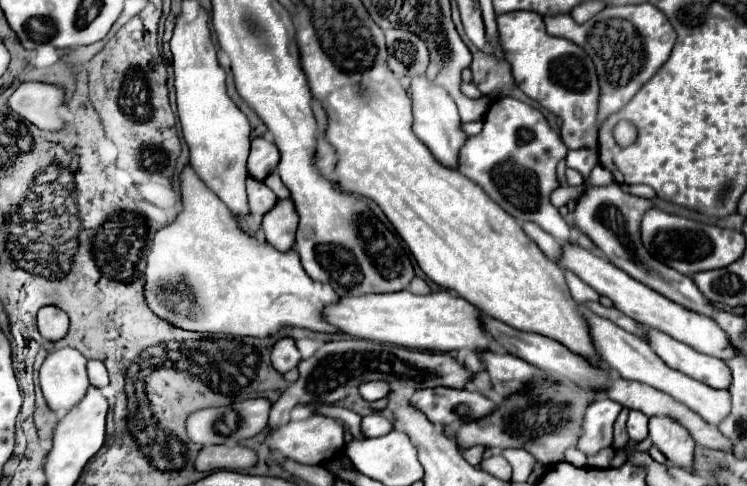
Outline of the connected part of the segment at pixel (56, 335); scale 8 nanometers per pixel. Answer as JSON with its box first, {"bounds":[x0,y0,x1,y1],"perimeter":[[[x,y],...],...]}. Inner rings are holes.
{"bounds":[38,306,68,340],"perimeter":[[[42,306],[38,310],[38,330],[46,340],[60,340],[68,332],[68,316],[56,306]]]}

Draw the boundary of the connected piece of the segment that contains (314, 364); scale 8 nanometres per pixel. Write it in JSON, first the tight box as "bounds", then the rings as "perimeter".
{"bounds":[270,338,474,430],"perimeter":[[[348,338],[338,342],[326,342],[316,350],[314,356],[302,360],[298,364],[298,380],[290,384],[278,402],[272,404],[270,410],[270,430],[288,422],[290,410],[296,404],[336,404],[348,394],[356,392],[360,384],[372,380],[386,380],[390,384],[404,384],[414,390],[448,386],[448,388],[466,388],[470,386],[470,378],[474,376],[470,370],[460,366],[450,354],[432,354],[418,352],[408,348],[398,348],[394,344],[380,344],[360,338]]]}

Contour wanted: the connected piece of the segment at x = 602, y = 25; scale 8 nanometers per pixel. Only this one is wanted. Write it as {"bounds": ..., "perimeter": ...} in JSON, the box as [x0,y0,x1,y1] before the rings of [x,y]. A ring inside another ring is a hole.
{"bounds":[544,4,676,124],"perimeter":[[[652,4],[636,6],[606,6],[594,18],[584,24],[576,24],[570,14],[550,14],[544,16],[546,30],[552,36],[562,36],[578,44],[588,52],[596,64],[600,76],[600,112],[598,124],[612,112],[618,112],[626,102],[658,72],[658,68],[668,60],[672,46],[676,42],[676,32],[668,18]],[[634,16],[634,28],[632,28]],[[634,48],[634,50],[632,50]]]}

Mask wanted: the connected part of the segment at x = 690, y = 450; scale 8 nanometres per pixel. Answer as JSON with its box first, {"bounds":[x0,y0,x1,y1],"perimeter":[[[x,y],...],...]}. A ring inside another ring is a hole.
{"bounds":[648,416,696,470],"perimeter":[[[652,416],[648,420],[648,438],[672,464],[692,470],[696,444],[682,424],[670,420],[670,416]]]}

